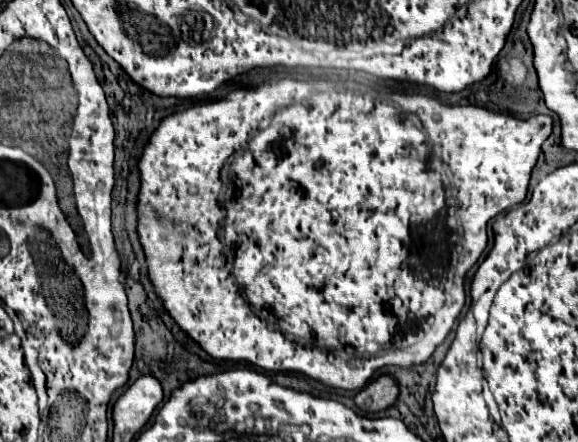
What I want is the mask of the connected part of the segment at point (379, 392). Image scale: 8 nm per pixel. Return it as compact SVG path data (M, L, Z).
M381 376L355 396L355 406L359 410L365 408L367 412L379 412L385 410L387 406L393 406L397 396L399 396L397 382L391 376Z

